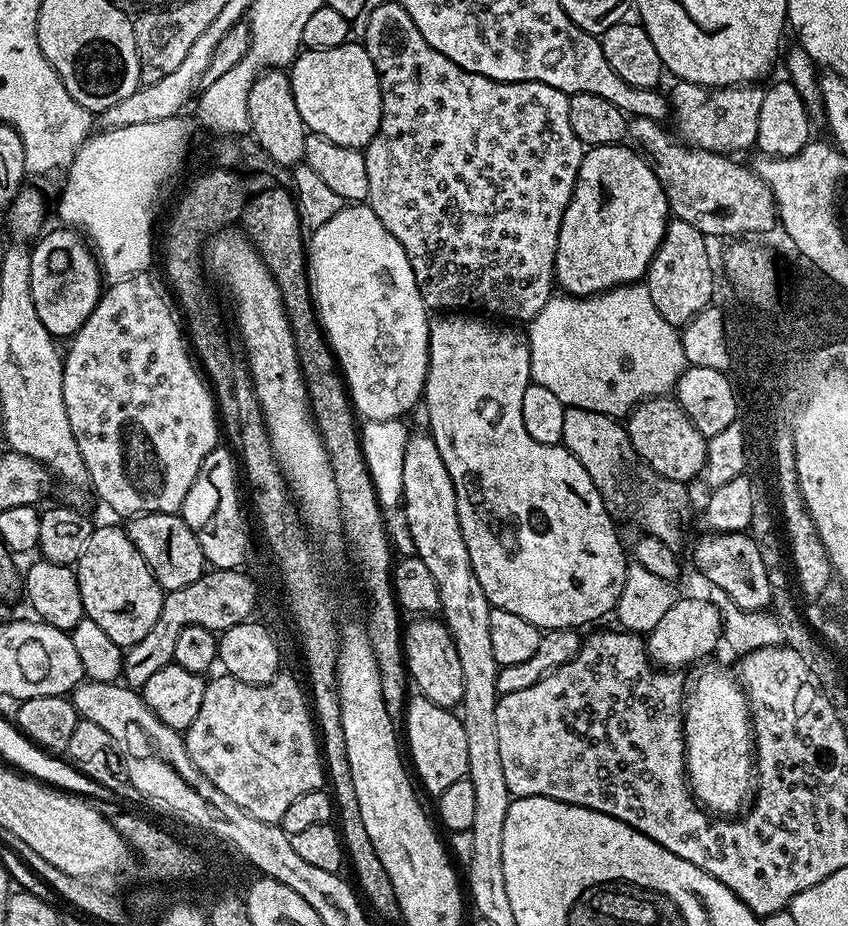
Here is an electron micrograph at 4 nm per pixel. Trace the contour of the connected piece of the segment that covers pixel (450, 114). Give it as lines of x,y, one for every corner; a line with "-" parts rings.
388,2
374,8
367,13
363,21
365,24
362,43
378,74
382,114
374,138
367,148
363,149
366,175
370,182
370,194
366,203
374,210
374,214
378,214
382,226
386,226
386,230
390,230
394,238
398,238
402,250
406,250
406,258
418,282
418,290
429,310
479,310
484,314
497,312
498,315
509,316
512,320
531,322
538,310
542,310
542,306
546,306
548,299
554,295
558,234
562,230
566,206
572,201
578,170
582,166
586,151
586,145
578,138
578,134
574,134
574,126
570,126
569,93
533,80
502,82
491,80
482,74
467,72
465,68
458,67
454,62
450,62
450,58
438,54
438,50
428,45
426,38
418,34
418,26
414,26
410,14
406,14
402,6

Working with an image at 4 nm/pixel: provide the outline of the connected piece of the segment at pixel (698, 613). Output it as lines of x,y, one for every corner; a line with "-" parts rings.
696,596
677,598
674,606
666,610
666,614
654,626
654,630
647,633
646,643
648,655
661,669
680,670
683,664
692,664
703,656
708,656
720,644
720,635
726,632
726,625
715,604
711,599
699,600

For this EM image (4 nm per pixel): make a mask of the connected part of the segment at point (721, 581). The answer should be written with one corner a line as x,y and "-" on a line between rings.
742,532
704,534
704,537
696,544
696,568
709,580
709,585
712,588
722,590
740,607
741,612
763,612
771,605
770,578
768,577
766,567
762,564
758,546
748,534

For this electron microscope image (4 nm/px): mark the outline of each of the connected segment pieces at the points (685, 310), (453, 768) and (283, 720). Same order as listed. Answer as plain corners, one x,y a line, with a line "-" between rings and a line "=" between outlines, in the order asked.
669,219
646,277
650,298
666,322
677,326
689,324
703,308
713,303
712,291
716,284
712,281
712,260
708,257
708,244
709,241
698,230
694,230
690,222
=
415,698
416,700
409,699
406,704
406,721
408,720
408,744
406,740
406,748
412,751
412,760
410,756
410,764
411,767
414,769
416,767
415,775
418,777
420,775
420,780
422,783
425,784
426,787
432,791
432,794
439,794
442,790
446,790
446,786
450,786
453,782
458,782
459,780
465,779
468,774
468,759
466,758
466,730
464,729
464,721
461,719
459,715
455,711
446,709
446,708
439,708
434,702
430,702
429,700
423,698
=
287,674
275,676
269,684
243,684
241,680
236,680
233,676
219,675
213,675
211,677
213,680
209,679
204,685
202,706
198,709
194,722
190,722
190,726
183,733
184,748
190,754
194,766
198,766
200,773
210,782
214,782
214,786
218,786
218,790
222,790
222,794
226,794
226,798
230,798
230,802
234,802
234,806
242,806
242,810
246,810
246,814
254,814
254,818
258,818
262,822
279,824
282,814
286,814
286,809
290,807
290,802
294,802
294,798
299,798
301,794
310,794
310,790
321,790
326,784
326,768
322,763
322,748
318,743
318,732
314,727
314,716
310,711
309,697
302,684
302,689
300,689
299,682

